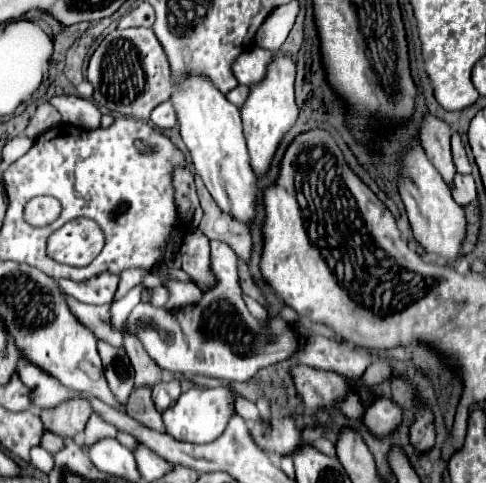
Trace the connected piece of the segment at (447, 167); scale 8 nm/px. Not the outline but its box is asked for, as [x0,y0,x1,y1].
[418,115,456,183]

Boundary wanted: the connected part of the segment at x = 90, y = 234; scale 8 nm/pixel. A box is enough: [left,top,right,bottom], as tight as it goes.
[46,219,104,261]

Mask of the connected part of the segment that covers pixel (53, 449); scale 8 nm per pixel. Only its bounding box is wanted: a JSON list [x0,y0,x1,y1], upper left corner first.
[41,431,64,453]

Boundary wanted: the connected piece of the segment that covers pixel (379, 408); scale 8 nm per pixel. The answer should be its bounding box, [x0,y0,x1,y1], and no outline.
[364,397,402,437]

